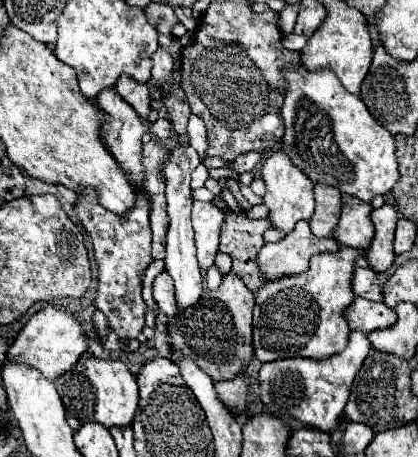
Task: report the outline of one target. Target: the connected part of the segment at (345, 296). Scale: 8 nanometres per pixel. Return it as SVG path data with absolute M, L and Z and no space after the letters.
M341 247L335 253L317 253L311 257L309 269L303 275L285 275L283 279L273 279L265 283L255 293L255 307L253 307L253 349L255 357L261 363L277 361L285 357L313 357L325 359L327 355L341 353L347 347L347 319L345 309L355 301L355 293L351 287L351 279L355 273L355 263L363 257L367 249L355 247Z

